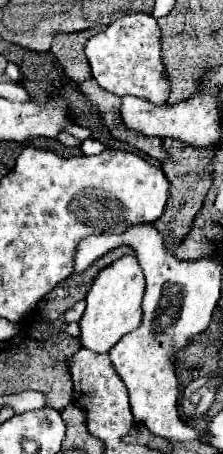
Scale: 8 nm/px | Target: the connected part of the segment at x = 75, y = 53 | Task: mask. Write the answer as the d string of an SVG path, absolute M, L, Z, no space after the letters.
M90 28L90 30L82 30L82 32L72 32L72 34L60 34L52 42L54 56L62 64L66 76L70 76L78 84L92 78L90 64L84 54L84 46L86 46L88 38L92 38L94 34L96 34L96 28Z

